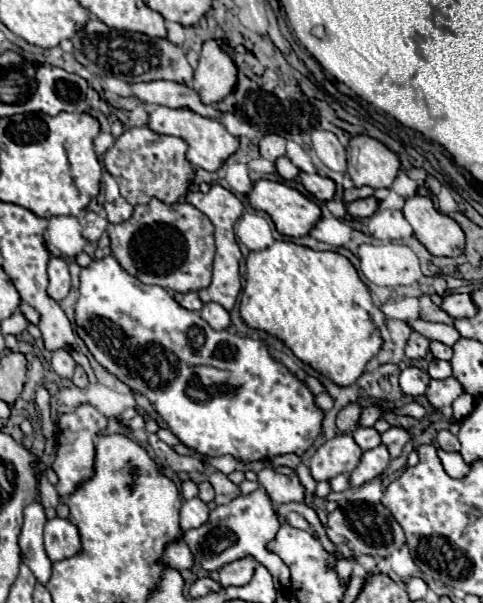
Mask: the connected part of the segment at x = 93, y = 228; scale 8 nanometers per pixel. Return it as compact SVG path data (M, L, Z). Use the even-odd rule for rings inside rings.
M84 211L80 215L80 225L82 225L82 237L88 241L98 241L100 235L106 231L108 221L102 219L100 215L96 215L94 211Z

